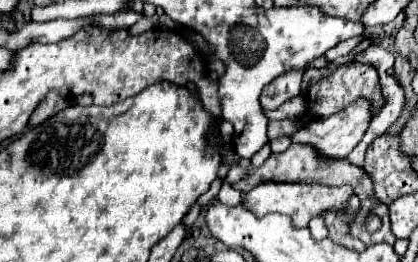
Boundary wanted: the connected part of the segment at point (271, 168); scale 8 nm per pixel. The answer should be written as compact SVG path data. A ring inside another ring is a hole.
M291 144L285 152L281 152L281 154L271 154L261 168L251 170L243 180L235 182L233 186L235 186L237 190L241 190L241 192L249 192L251 188L255 188L255 186L261 184L261 182L317 182L317 184L325 184L325 186L345 186L345 184L347 184L347 186L353 188L353 194L357 194L359 200L361 200L361 216L357 216L357 218L349 224L349 234L351 234L353 238L359 238L359 240L365 242L367 246L377 244L377 242L387 242L387 244L393 244L393 242L395 242L395 236L393 236L391 224L389 224L389 208L375 198L371 176L369 176L363 168L351 164L347 158L327 158L327 156L319 154L319 152L317 152L313 146L309 146L309 144ZM371 210L373 210L375 214L379 214L381 220L383 220L381 230L377 230L375 234L367 234L367 232L363 230L363 218L365 218L365 214L371 212Z

